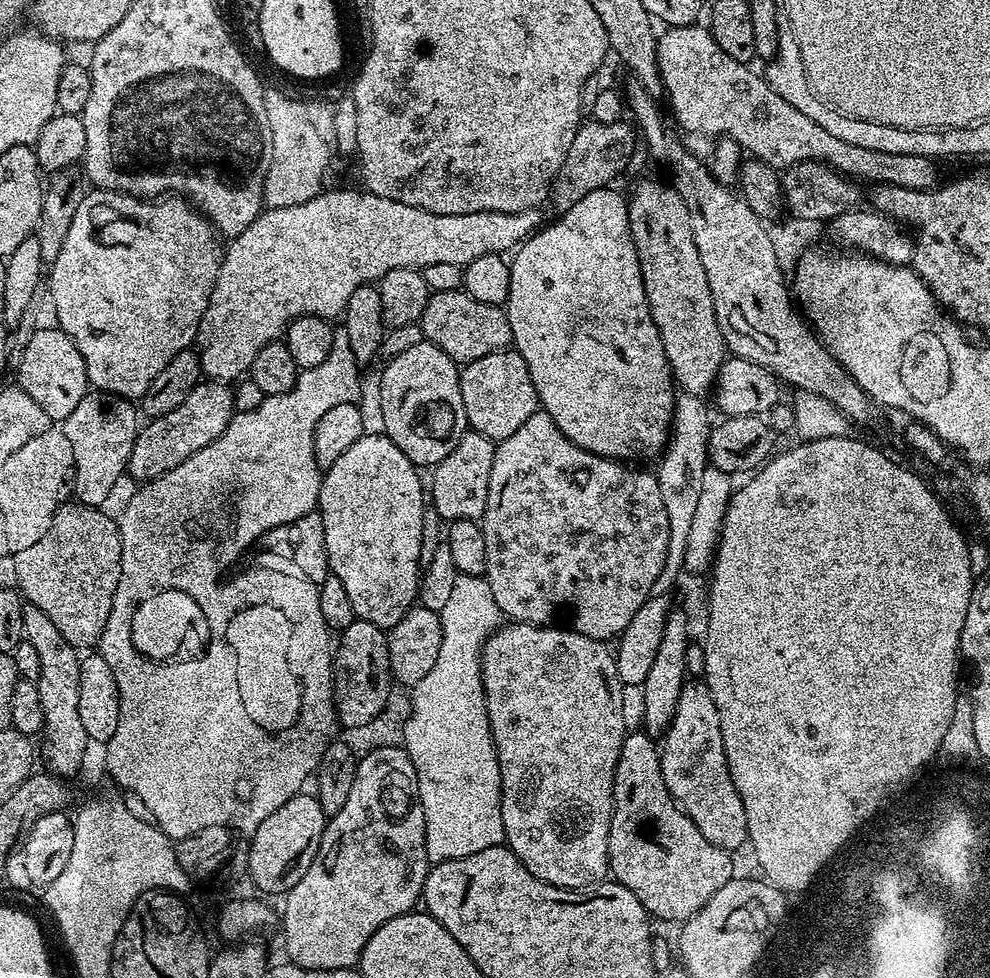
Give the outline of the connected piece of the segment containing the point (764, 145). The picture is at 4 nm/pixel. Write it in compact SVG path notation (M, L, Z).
M699 23L687 24L684 28L665 27L659 33L656 45L660 77L664 83L664 96L669 104L667 107L670 109L671 117L674 120L676 118L675 123L681 129L684 127L686 131L697 132L700 136L727 138L738 142L749 157L766 162L777 170L789 168L798 162L818 160L857 182L869 180L872 186L889 184L926 192L941 183L940 168L936 165L939 163L933 157L866 150L863 146L854 146L851 142L841 142L838 138L834 138L834 134L822 130L822 126L818 126L814 118L806 118L802 110L790 106L786 98L774 94L774 90L763 75L759 71L755 72L755 67L738 62L738 58L730 58L730 54L726 54L726 50L722 50L722 46L714 42L711 31Z

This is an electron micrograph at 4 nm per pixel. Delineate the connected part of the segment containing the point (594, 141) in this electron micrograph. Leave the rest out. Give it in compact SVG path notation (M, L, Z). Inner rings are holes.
M592 120L581 123L574 134L574 142L570 142L570 154L566 154L566 162L562 162L562 170L558 170L556 181L552 184L551 195L556 196L557 213L563 214L578 202L590 190L607 188L612 180L632 160L638 148L638 136L631 123L623 124L620 120Z

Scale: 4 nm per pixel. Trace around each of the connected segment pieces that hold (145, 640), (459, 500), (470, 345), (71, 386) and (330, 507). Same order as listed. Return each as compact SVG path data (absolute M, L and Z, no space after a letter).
M154 590L148 598L138 598L136 604L142 604L138 608L134 608L134 614L130 618L130 664L200 664L206 656L208 650L208 632L206 632L206 624L202 620L202 614L198 612L198 608L192 604L192 600L188 600L184 594L176 594L172 590Z
M467 431L464 437L431 469L430 504L441 521L479 521L486 510L486 498L490 490L490 466L494 466L496 444L490 438L474 431Z
M446 290L429 295L426 310L418 321L427 343L438 346L454 363L463 366L486 354L505 351L512 344L507 311L499 304L478 302L463 290Z
M58 326L52 328L40 328L24 344L20 352L20 365L16 368L15 383L19 384L50 418L57 422L63 422L82 402L82 398L90 391L86 364L82 362L82 354L78 354L78 346Z
M365 434L358 438L358 442L354 442L354 446L350 446L350 450L346 450L346 454L342 454L342 458L338 458L338 462L334 462L334 466L327 468L320 478L318 511L322 518L322 526L326 530L326 554L331 575L336 576L338 582L342 582L342 586L350 598L350 606L354 606L357 617L385 630L391 630L418 600L422 575L419 564L419 548L422 546L423 516L426 511L426 484L425 481L424 484L420 481L420 476L416 472L419 472L417 465L413 464L410 458L406 458L406 454L402 454L402 450L398 450L398 446L394 446L391 438L383 434L377 434L377 436Z

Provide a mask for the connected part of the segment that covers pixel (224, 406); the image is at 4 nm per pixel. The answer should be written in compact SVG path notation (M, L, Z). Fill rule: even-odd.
M201 382L186 394L186 399L175 410L170 410L170 414L149 419L148 425L137 431L136 441L130 450L127 475L140 480L136 482L156 480L174 470L174 466L182 466L182 462L186 462L190 454L198 454L202 446L210 446L210 442L226 430L236 412L232 393L233 389L227 383Z

